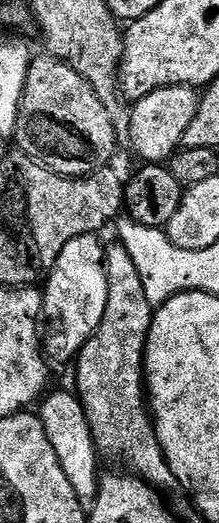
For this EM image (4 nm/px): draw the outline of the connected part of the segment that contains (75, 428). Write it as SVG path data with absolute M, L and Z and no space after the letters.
M70 390L71 392L52 391L40 403L40 408L42 407L40 418L44 425L44 433L48 433L48 441L52 441L52 449L56 449L56 457L60 457L60 465L64 469L64 473L67 475L72 489L76 489L76 497L83 505L93 504L94 499L98 496L100 456L98 448L94 445L88 417L84 413L84 405L73 390Z

